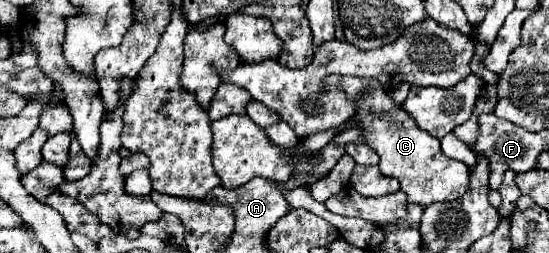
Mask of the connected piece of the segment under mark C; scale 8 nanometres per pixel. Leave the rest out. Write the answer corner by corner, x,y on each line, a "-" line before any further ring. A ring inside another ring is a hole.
331,76
327,78
327,82
333,86
341,86
349,96
357,96
363,88
369,88
369,96
363,102
359,102
355,116
361,118
359,128
365,134
365,144
371,146
381,158
381,174
397,178
401,182
401,190
407,194
407,202
429,206
433,202
453,202
467,192
469,168
459,160
447,158
441,152
439,140
419,130
413,118
389,98
387,90
381,84
373,82
373,86
369,86
369,80
351,76

